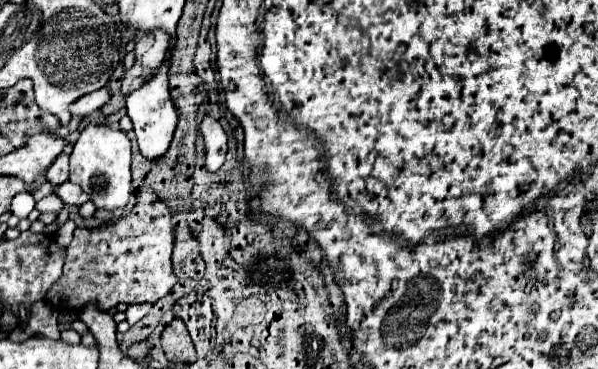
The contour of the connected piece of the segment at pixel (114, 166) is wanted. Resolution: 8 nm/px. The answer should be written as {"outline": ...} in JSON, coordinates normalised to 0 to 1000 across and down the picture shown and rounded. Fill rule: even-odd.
{"outline":[[[151,333],[124,388],[117,420],[117,491],[130,496],[164,566],[197,572],[211,561],[217,539],[217,420],[221,398],[207,355]]]}

